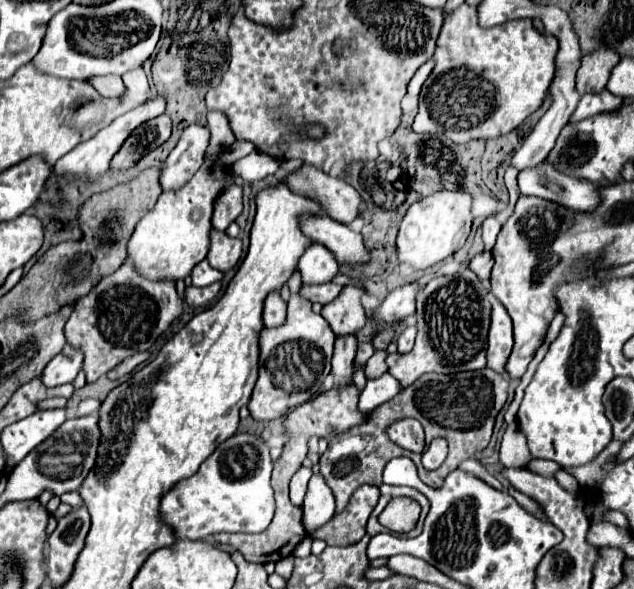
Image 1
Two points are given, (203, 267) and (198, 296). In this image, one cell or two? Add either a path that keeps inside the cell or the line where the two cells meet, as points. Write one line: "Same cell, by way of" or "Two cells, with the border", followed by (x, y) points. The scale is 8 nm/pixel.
Two cells, with the border (192, 285), (196, 287), (205, 287), (210, 286), (215, 282), (221, 281)

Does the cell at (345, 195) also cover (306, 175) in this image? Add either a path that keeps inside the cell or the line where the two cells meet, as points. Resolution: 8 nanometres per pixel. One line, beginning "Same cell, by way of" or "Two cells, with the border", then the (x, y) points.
Same cell, by way of (345, 190)

